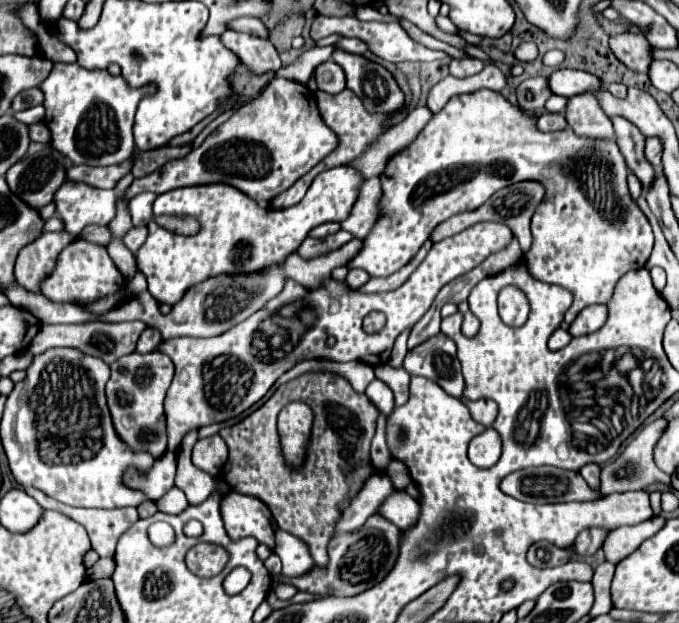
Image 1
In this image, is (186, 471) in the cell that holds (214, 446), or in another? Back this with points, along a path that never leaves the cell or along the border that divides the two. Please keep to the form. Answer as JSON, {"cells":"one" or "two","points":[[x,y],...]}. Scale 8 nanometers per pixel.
{"cells":"two","points":[[198,438],[198,441],[195,443],[195,446],[192,450],[192,462],[199,469],[202,469],[203,471],[210,473],[211,475],[219,477]]}

